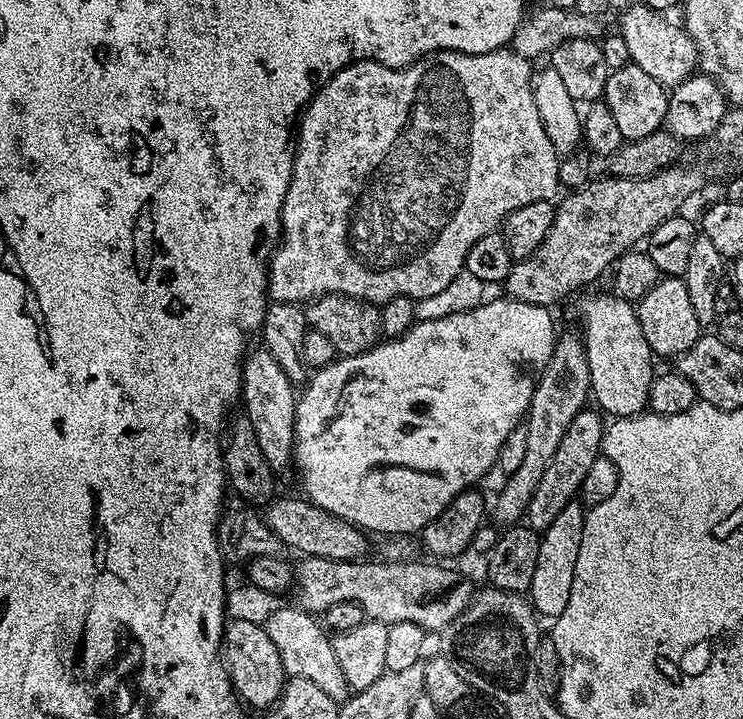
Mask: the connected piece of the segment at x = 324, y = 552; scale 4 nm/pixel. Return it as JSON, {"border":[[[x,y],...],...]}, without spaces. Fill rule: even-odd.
{"border":[[[280,494],[262,508],[264,524],[270,526],[285,549],[293,548],[301,557],[321,556],[331,560],[359,560],[369,555],[369,537],[355,524],[330,514],[307,498],[299,499]]]}

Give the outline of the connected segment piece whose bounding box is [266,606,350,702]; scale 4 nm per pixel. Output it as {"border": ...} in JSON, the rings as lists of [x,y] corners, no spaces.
{"border":[[[298,606],[291,607],[278,609],[269,620],[266,620],[270,642],[278,646],[278,658],[282,660],[285,673],[289,677],[307,678],[324,693],[330,694],[330,698],[334,701],[347,700],[350,689],[338,666],[338,660],[334,658],[334,648],[329,633],[321,627],[313,613],[304,612]]]}

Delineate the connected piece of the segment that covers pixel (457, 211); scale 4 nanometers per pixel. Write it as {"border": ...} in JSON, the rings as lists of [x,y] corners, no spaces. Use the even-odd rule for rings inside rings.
{"border":[[[511,50],[483,52],[472,56],[469,52],[433,52],[404,68],[382,66],[373,60],[357,60],[325,82],[308,101],[298,120],[298,139],[294,144],[292,177],[286,198],[280,207],[280,238],[268,261],[268,295],[275,302],[300,304],[311,302],[325,292],[369,300],[377,306],[390,298],[409,296],[418,301],[439,294],[455,276],[464,271],[470,246],[486,234],[497,231],[511,212],[530,202],[555,201],[560,188],[558,166],[560,160],[542,126],[538,106],[532,93],[533,65]]]}

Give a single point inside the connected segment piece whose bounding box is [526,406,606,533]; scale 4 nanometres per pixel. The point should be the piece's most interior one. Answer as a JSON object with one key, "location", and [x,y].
{"location":[581,446]}

